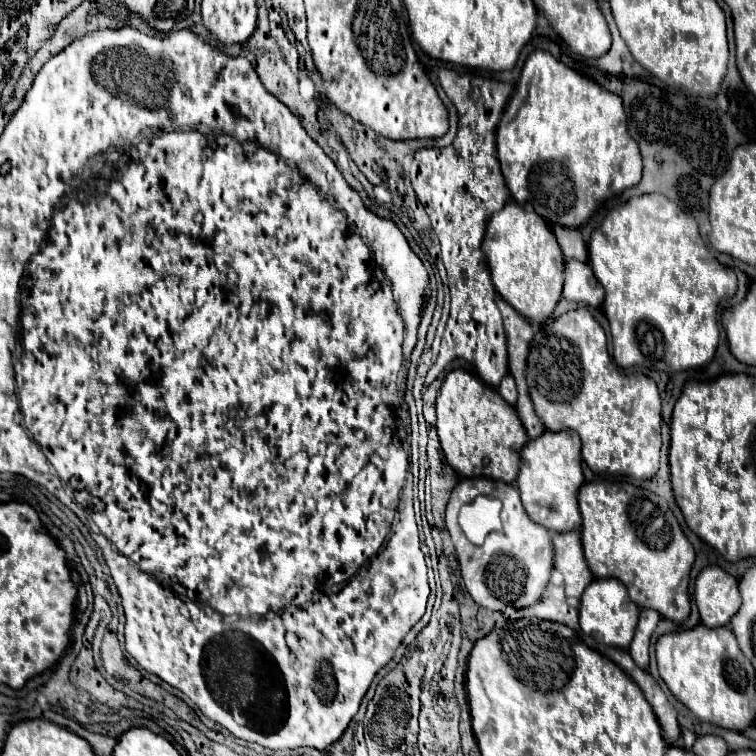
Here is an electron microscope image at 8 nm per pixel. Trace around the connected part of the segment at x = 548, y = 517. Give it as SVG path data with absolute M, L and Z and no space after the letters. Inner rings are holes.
M543 432L539 438L529 440L521 450L521 466L517 476L521 502L529 518L547 530L569 532L581 528L581 512L577 504L581 484L581 438L577 432Z

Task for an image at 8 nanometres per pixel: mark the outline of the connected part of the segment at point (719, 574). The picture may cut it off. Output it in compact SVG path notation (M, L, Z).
M719 566L703 568L695 582L695 602L705 626L727 626L741 606L737 580Z

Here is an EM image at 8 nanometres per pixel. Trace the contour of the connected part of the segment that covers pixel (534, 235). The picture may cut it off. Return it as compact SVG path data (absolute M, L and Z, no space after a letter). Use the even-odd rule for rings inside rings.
M507 202L503 210L495 212L487 224L483 240L491 280L505 302L509 302L529 322L543 324L555 310L561 298L565 260L549 224L537 216L531 204Z

